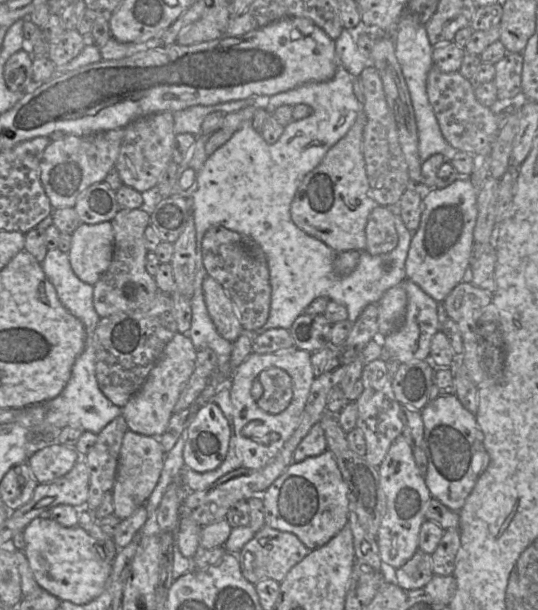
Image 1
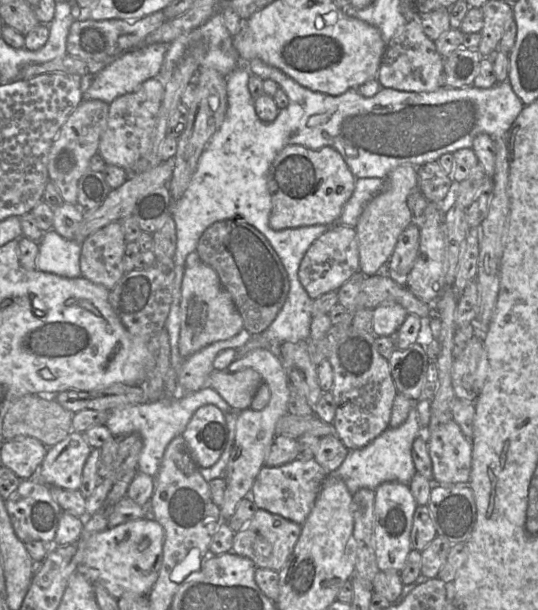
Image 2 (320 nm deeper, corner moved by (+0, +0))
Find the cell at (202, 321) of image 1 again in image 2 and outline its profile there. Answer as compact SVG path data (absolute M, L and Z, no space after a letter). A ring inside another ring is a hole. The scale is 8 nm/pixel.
M177 266L177 270L175 273L175 279L173 283L173 296L172 296L172 304L171 304L171 316L170 320L167 319L166 330L168 332L169 344L170 344L170 362L172 368L176 371L178 378L178 386L179 386L179 394L187 394L199 391L200 389L207 386L208 376L214 369L213 361L219 352L225 349L238 349L244 346L249 339L251 338L251 334L242 329L237 335L233 336L227 340L221 340L214 342L200 351L194 353L188 358L181 358L179 353L179 336L180 336L180 300L181 300L181 285L183 279L183 268L181 266Z

